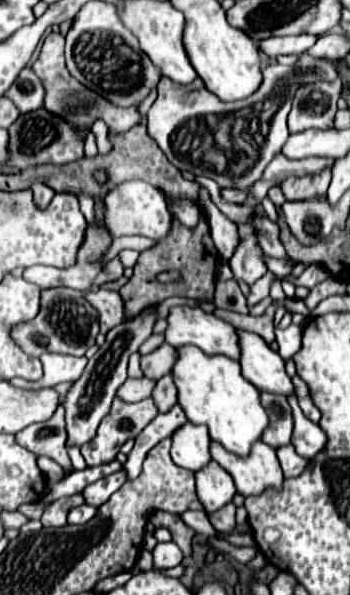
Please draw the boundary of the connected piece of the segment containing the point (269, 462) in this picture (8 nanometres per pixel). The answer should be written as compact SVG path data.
M261 440L251 446L251 452L247 456L235 456L227 452L219 442L211 442L209 452L211 458L233 476L235 488L243 496L259 494L269 486L281 488L283 484L283 472L275 450Z

